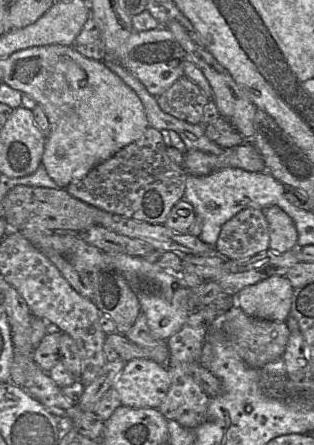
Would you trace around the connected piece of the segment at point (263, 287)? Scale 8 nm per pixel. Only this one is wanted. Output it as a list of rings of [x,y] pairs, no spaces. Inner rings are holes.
[[[270,276],[243,288],[235,302],[250,317],[283,322],[290,315],[292,291],[285,276]]]

